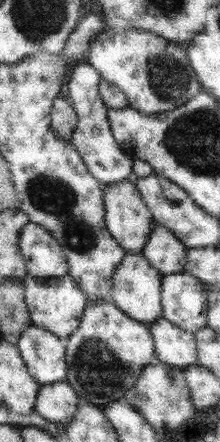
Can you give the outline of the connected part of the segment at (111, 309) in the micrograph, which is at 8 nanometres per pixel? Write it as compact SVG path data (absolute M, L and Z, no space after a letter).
M110 300L88 303L78 329L68 336L65 350L65 381L79 399L86 399L102 408L112 404L112 401L124 400L126 392L136 384L142 368L156 360L155 343L149 325L128 317Z

